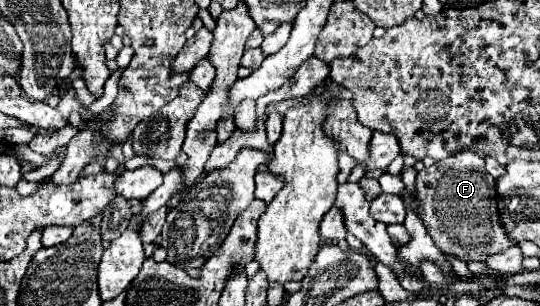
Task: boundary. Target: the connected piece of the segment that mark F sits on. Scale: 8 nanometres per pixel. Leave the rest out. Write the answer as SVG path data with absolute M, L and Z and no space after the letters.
M459 151L443 161L433 163L431 167L425 167L417 173L417 197L421 197L421 219L425 221L425 227L429 235L435 239L437 247L445 255L455 255L463 261L481 261L481 257L489 253L499 253L501 249L507 249L513 245L509 241L497 213L497 191L495 191L495 179L485 171L485 161L473 151Z

